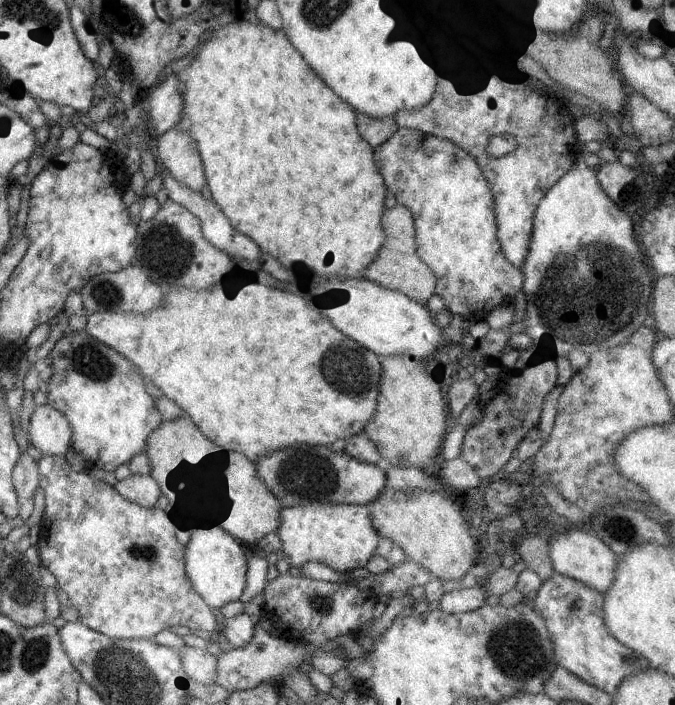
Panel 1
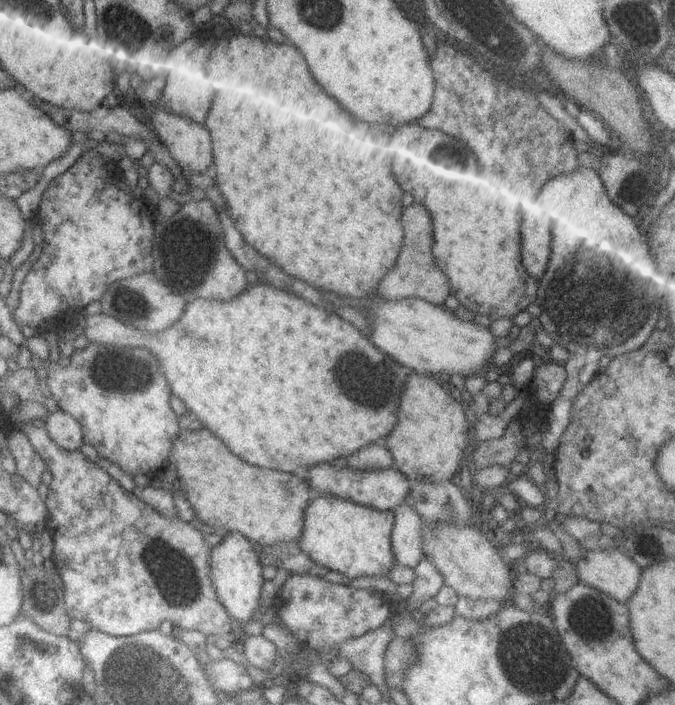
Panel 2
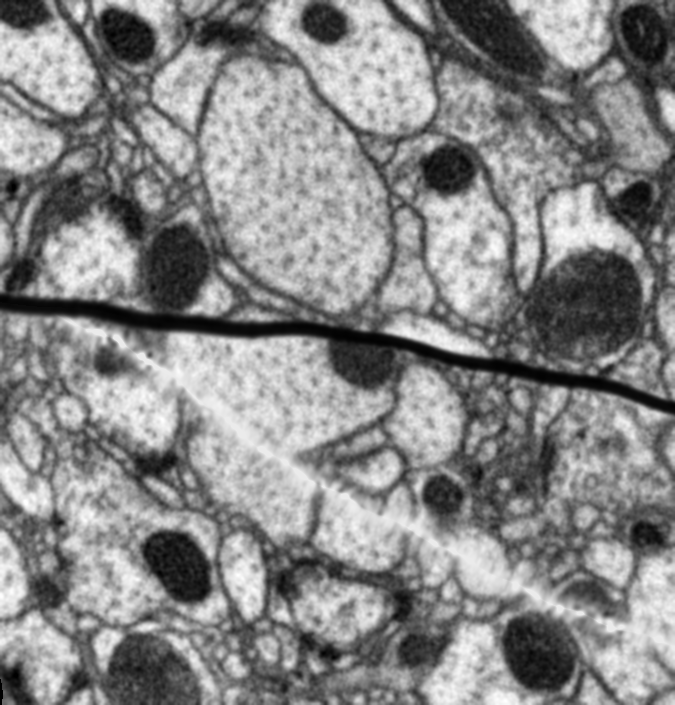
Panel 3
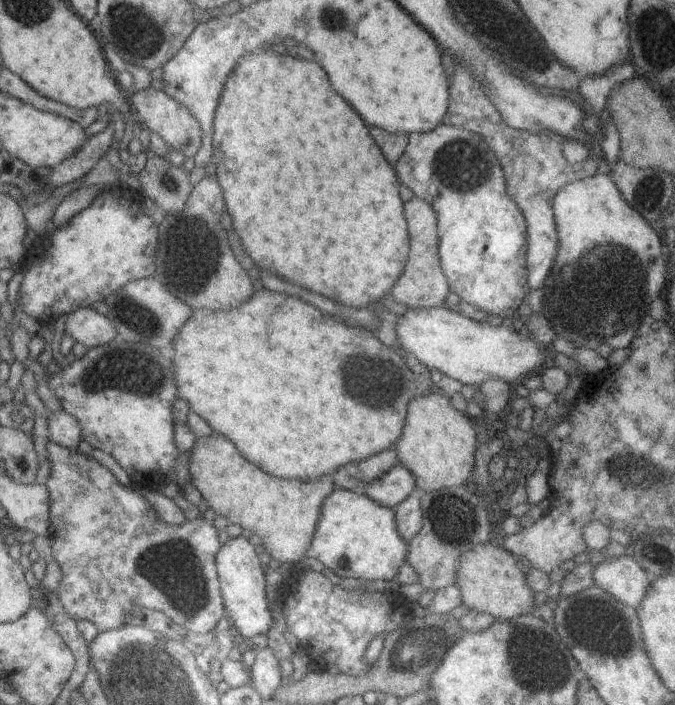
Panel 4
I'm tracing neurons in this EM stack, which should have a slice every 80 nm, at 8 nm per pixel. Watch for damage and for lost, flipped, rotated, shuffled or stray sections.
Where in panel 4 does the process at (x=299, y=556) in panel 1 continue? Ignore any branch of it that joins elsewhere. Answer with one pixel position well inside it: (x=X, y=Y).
(x=356, y=539)

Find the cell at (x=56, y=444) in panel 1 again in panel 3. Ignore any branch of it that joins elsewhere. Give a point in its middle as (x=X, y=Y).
(x=70, y=414)

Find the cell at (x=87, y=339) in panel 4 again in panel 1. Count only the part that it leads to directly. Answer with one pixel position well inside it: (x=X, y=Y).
(x=256, y=368)

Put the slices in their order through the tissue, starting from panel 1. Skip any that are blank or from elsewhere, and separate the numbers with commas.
1, 2, 3, 4

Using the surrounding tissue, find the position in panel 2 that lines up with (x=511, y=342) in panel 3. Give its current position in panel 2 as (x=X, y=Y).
(x=527, y=331)

